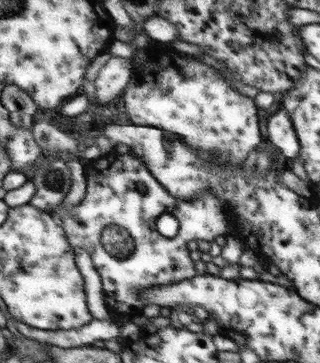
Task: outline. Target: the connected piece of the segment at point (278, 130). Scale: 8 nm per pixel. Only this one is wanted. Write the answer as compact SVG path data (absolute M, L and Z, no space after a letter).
M279 109L266 121L266 135L268 142L284 157L288 159L297 157L301 145L298 142L292 119L284 110Z

